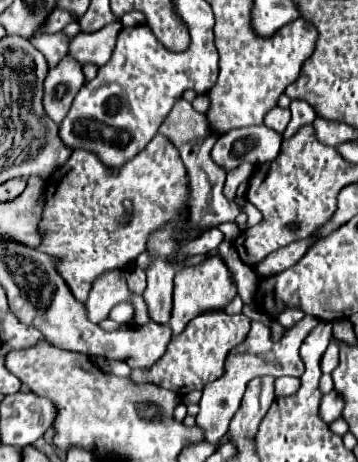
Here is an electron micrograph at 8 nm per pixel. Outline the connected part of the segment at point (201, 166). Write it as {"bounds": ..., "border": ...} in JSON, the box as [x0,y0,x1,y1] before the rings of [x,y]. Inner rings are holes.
{"bounds":[179,136,263,240],"border":[[[183,136],[183,152],[179,152],[179,154],[181,154],[181,160],[187,166],[187,172],[189,172],[189,190],[191,190],[191,198],[189,198],[189,202],[191,202],[191,226],[187,230],[187,240],[197,238],[199,230],[203,226],[217,226],[221,222],[233,222],[239,212],[244,212],[247,215],[247,222],[239,224],[241,230],[247,230],[247,228],[251,228],[251,226],[255,226],[255,224],[259,224],[263,220],[263,214],[250,202],[246,202],[241,207],[223,196],[225,174],[211,160],[211,148],[213,148],[213,144],[207,144],[207,140],[203,140],[203,144],[195,144],[195,140],[187,140],[187,136]]]}

